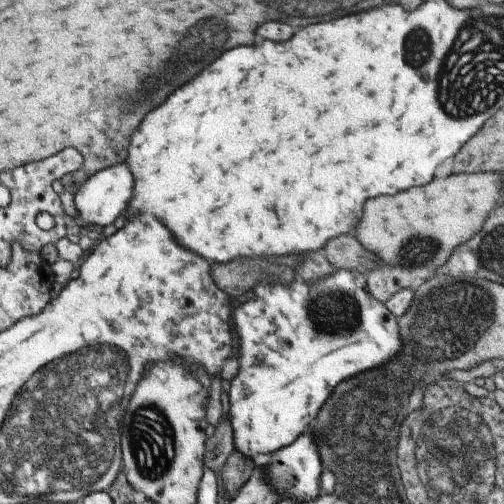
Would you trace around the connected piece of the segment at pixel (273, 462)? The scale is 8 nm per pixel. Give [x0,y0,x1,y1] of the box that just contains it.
[261,429,322,503]

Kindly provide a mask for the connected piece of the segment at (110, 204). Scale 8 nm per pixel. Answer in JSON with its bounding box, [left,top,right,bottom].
[74,162,134,227]

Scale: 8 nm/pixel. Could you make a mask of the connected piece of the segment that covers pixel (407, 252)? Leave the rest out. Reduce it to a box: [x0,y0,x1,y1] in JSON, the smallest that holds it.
[354,174,502,302]

